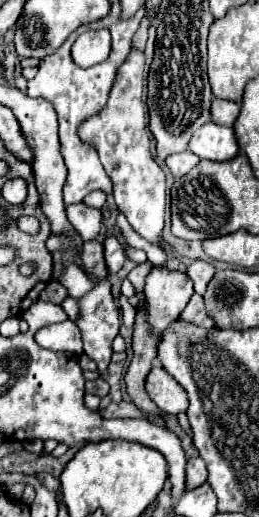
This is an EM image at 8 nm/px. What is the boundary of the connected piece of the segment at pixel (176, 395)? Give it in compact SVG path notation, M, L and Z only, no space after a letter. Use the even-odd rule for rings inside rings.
M155 365L151 369L151 373L147 375L145 389L163 413L177 415L177 413L185 411L189 405L185 389L173 377L169 377L169 373L159 365Z

